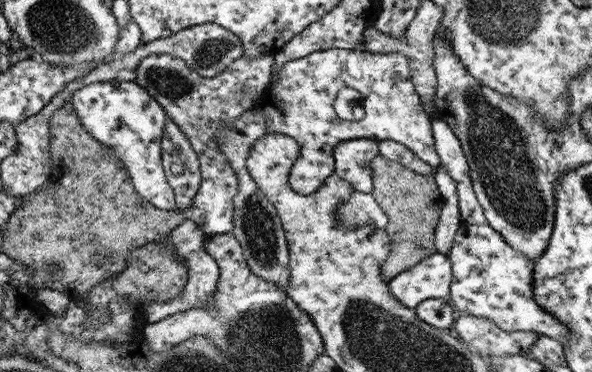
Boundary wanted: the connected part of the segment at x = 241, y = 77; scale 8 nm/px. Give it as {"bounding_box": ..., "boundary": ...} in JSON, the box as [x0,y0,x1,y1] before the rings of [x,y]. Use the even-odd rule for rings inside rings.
{"bounding_box":[135,54,274,236],"boundary":[[[151,54],[142,59],[135,70],[135,82],[157,99],[196,151],[201,165],[202,184],[197,196],[193,198],[190,218],[206,236],[226,234],[234,230],[234,197],[239,191],[238,178],[218,144],[216,133],[222,123],[232,124],[234,119],[254,106],[254,101],[263,95],[271,84],[273,56],[274,54],[261,54],[256,58],[242,56],[224,72],[212,78],[200,76],[181,58],[169,54]]]}

